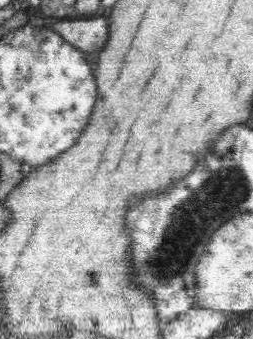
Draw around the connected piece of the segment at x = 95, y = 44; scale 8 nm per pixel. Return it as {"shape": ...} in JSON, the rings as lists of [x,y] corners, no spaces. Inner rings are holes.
{"shape":[[[99,16],[89,19],[69,19],[51,22],[50,28],[61,39],[84,52],[99,52],[108,42],[108,20]]]}

